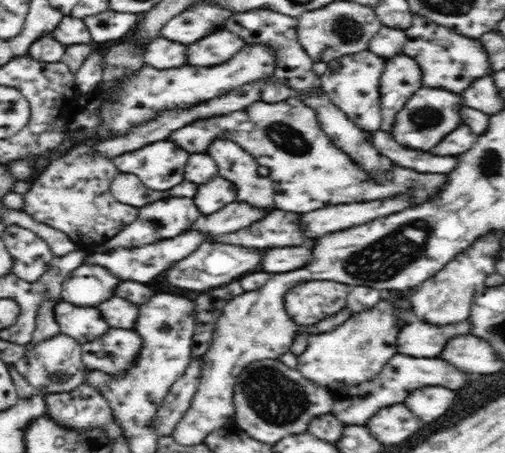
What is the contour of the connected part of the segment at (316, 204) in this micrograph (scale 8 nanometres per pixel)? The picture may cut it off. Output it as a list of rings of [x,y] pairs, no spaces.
[[[298,98],[280,101],[280,103],[264,103],[258,101],[252,107],[242,111],[234,111],[230,115],[200,119],[182,129],[170,133],[170,141],[188,153],[204,153],[212,135],[224,135],[238,143],[244,151],[248,151],[258,162],[258,165],[269,169],[269,178],[276,191],[276,209],[284,209],[292,213],[307,213],[320,210],[326,205],[338,203],[362,203],[384,197],[396,197],[398,193],[412,193],[414,205],[422,203],[444,183],[444,175],[426,173],[420,175],[412,169],[400,167],[400,175],[396,175],[396,183],[368,183],[368,179],[356,179],[356,163],[332,143],[332,140],[322,131],[316,112],[304,105]]]

